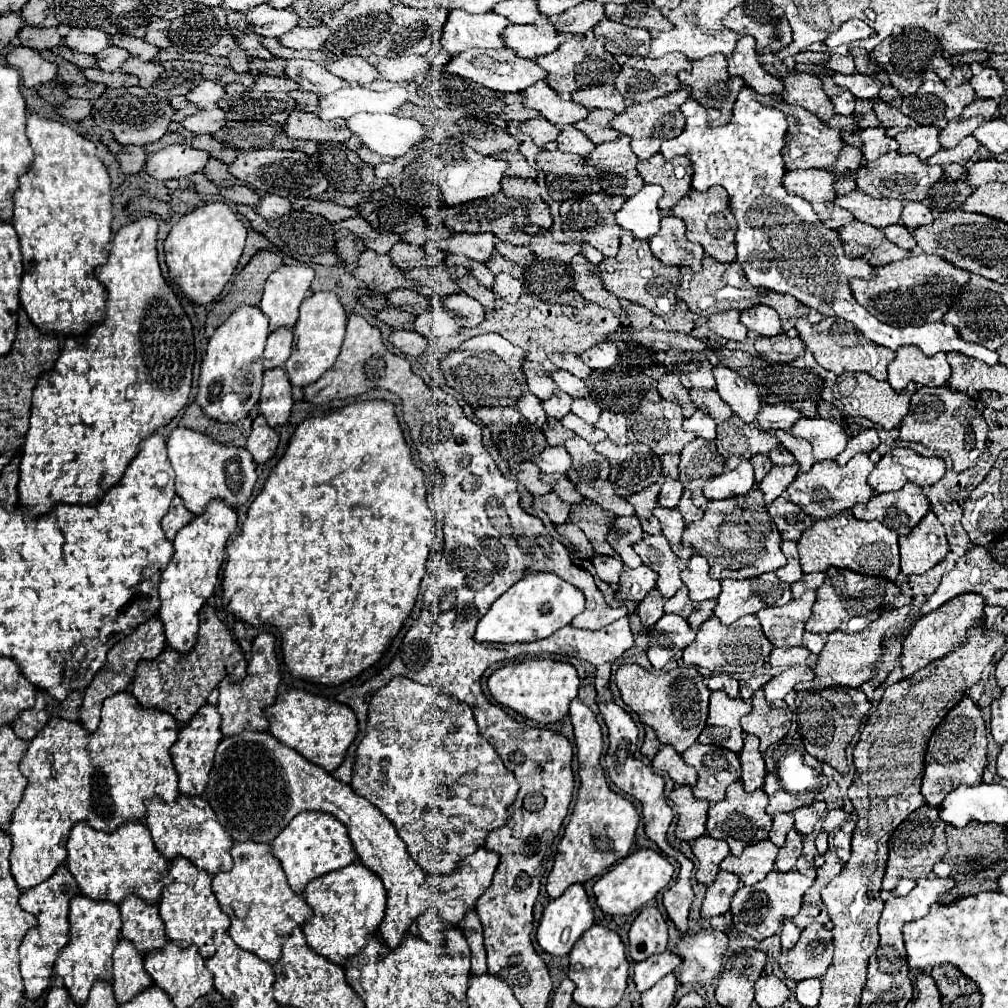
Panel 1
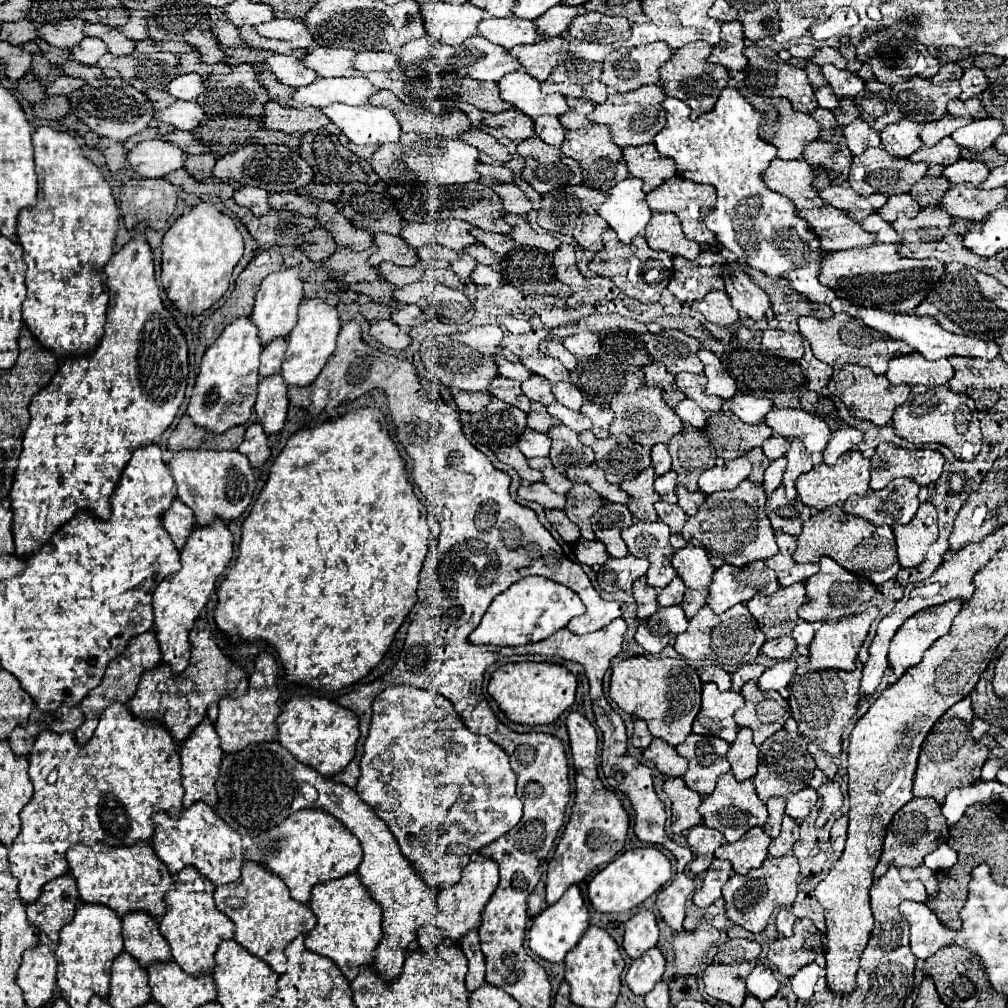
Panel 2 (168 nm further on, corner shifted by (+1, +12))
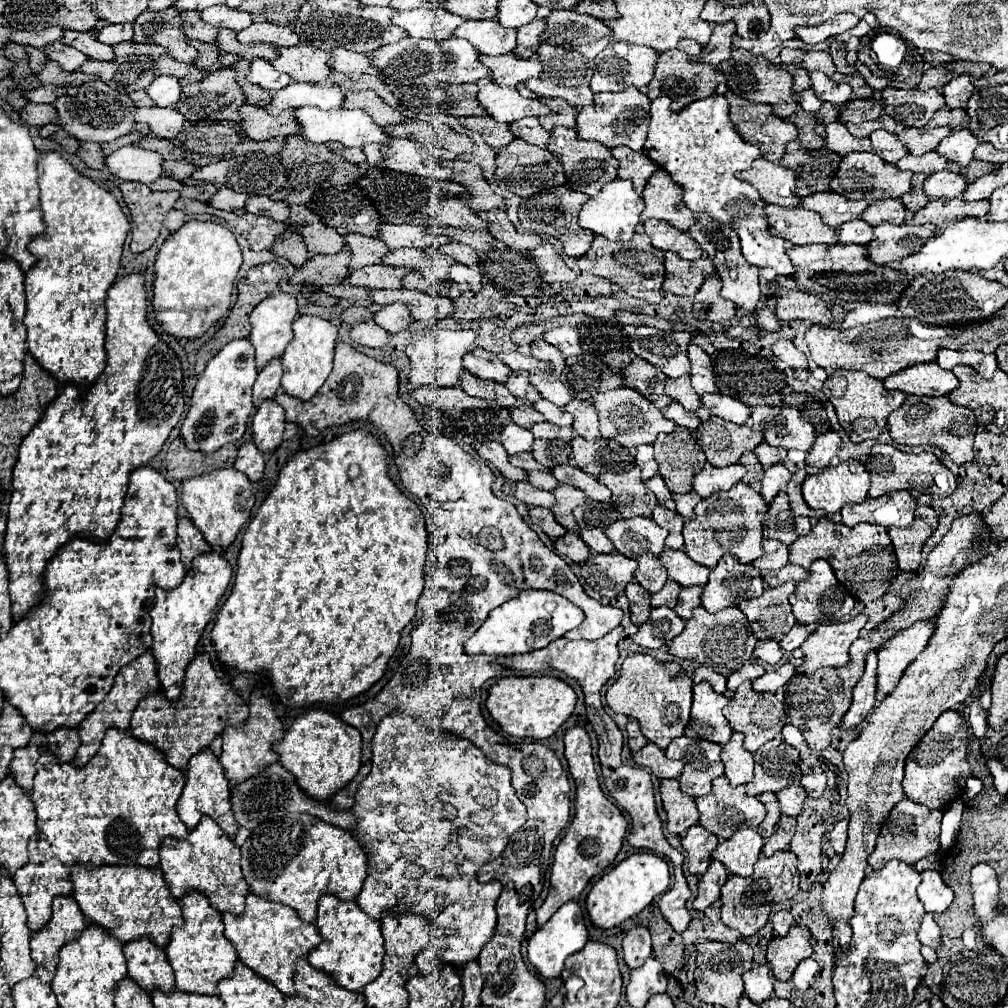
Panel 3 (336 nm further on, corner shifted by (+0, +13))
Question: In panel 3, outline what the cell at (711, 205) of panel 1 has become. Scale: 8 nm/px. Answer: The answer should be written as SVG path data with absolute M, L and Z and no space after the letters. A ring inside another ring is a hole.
M661 168L653 172L651 180L647 180L647 186L641 196L645 200L641 222L649 218L665 220L681 232L687 232L691 224L695 224L693 212L681 200L681 188Z

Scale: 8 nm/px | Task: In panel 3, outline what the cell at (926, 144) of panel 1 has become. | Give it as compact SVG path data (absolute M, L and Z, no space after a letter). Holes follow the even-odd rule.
M875 130L871 136L871 152L877 154L879 158L883 158L887 164L895 164L897 160L901 160L903 156L907 156L907 148L903 148L903 144L899 144L895 134L889 134L885 130Z

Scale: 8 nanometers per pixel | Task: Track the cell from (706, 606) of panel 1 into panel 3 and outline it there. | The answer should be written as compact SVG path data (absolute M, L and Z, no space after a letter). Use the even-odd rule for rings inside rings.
M691 586L691 588L681 588L679 598L677 598L677 606L673 608L677 612L679 618L689 620L693 614L693 608L701 606L701 590L699 586Z

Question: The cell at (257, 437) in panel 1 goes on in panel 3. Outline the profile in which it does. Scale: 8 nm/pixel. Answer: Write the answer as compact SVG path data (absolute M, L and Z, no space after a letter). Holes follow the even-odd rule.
M245 442L239 448L237 460L233 464L233 468L239 470L239 472L243 472L251 482L259 482L263 478L263 466L265 466L263 454L255 448L253 442Z

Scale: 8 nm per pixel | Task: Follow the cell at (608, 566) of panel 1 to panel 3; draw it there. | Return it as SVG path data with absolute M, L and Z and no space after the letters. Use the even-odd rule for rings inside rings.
M567 532L565 536L557 538L553 542L557 554L563 554L565 558L573 560L575 564L581 564L587 556L589 556L589 548L583 546L583 540L579 540L579 536L575 536L575 532Z

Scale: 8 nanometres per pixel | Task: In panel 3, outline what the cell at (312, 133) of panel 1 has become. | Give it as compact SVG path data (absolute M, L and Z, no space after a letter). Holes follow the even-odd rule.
M243 104L239 108L241 114L241 130L251 140L271 140L275 136L289 136L297 134L299 126L295 124L295 118L291 112L281 112L279 116L271 116L265 108Z

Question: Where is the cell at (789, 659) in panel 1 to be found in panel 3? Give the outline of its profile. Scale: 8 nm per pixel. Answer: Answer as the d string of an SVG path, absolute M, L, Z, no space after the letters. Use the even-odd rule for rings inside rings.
M763 640L763 642L757 642L755 650L753 650L753 656L761 662L767 662L771 666L779 664L781 662L781 656L783 656L783 650L779 648L779 642L775 640Z

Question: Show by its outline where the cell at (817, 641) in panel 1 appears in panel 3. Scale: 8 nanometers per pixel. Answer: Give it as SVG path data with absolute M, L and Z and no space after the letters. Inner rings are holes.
M795 624L795 626L793 626L793 628L783 636L783 640L779 642L779 646L781 646L785 652L791 652L791 650L799 648L799 646L805 642L807 636L809 636L809 632L805 630L805 626Z

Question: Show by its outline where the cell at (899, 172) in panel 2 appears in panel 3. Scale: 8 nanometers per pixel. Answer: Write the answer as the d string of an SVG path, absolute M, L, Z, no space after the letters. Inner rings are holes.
M855 152L855 154L847 154L841 158L839 162L839 170L835 172L829 192L841 194L849 200L889 200L889 198L901 198L905 192L911 190L911 172L899 172L893 164L883 162L879 156L875 156L873 152Z

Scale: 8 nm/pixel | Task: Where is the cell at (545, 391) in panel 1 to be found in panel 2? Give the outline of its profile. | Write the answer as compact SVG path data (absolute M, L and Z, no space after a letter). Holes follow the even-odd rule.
M500 349L496 361L498 361L498 375L502 375L502 377L508 377L508 379L514 379L514 381L522 383L522 381L526 381L534 375L530 369L524 367L520 357L516 357L508 349Z

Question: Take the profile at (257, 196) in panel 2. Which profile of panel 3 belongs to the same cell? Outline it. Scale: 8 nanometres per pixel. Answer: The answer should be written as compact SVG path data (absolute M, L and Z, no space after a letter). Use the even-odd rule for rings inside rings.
M219 188L219 192L215 192L207 204L211 208L219 208L219 210L229 210L229 212L235 212L239 208L243 208L245 200L249 196L247 194L239 194L239 192L231 192L229 188Z

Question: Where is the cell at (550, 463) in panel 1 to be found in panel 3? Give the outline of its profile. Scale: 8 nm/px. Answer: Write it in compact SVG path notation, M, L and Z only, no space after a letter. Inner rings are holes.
M509 422L507 426L503 426L503 430L499 432L499 442L503 444L503 448L507 450L507 454L517 454L517 452L529 452L531 450L531 432L527 428L521 428L513 422Z

